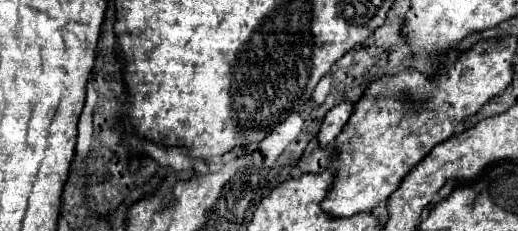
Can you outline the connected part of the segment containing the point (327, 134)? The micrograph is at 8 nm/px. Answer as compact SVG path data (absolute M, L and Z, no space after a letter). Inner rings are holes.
M343 100L341 104L337 104L335 108L331 108L327 112L327 116L323 120L323 126L319 130L319 142L321 142L321 146L335 142L335 138L341 134L343 126L347 124L351 112L353 112L353 102L347 102L347 100Z

